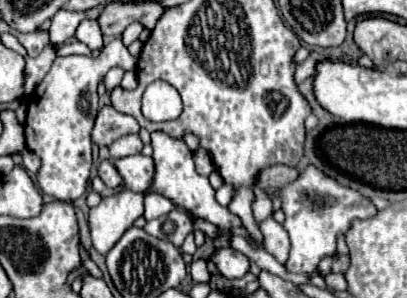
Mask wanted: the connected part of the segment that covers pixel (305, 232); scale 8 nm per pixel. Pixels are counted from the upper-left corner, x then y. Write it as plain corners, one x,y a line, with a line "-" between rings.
312,164
306,166
306,170
294,182
276,190
274,196
282,200
282,210
286,214
284,228
290,234
292,242
290,260
286,262
286,268
290,272
316,272
322,258
336,254
338,234
350,230
354,220
368,220
378,214
378,208
366,196
362,196
358,190
338,184

